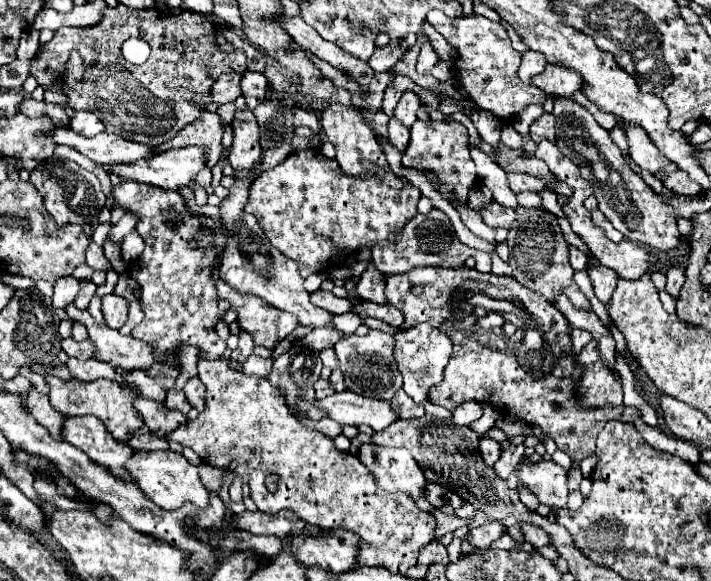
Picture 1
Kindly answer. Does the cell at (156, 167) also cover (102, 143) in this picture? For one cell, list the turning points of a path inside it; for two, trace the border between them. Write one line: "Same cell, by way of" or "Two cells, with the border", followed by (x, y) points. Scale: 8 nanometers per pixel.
Two cells, with the border (106, 168), (107, 166), (119, 164), (132, 164), (137, 162), (137, 160), (150, 160), (150, 157), (160, 154)

